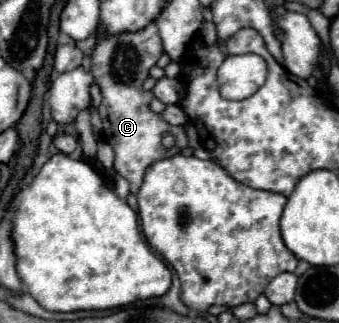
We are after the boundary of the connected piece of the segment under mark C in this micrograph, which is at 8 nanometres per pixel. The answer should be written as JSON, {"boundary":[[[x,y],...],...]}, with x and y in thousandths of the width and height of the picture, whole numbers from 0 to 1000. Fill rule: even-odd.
{"boundary":[[[442,68],[413,99],[354,99],[354,105],[319,105],[301,93],[277,155],[271,155],[271,229],[283,241],[283,260],[301,279],[301,328],[295,328],[295,365],[307,378],[301,427],[330,452],[342,495],[336,520],[354,545],[366,545],[383,563],[383,594],[401,601],[431,520],[478,489],[531,477],[549,452],[549,415],[537,390],[501,390],[472,365],[472,353],[454,353],[437,322],[454,303],[448,285],[419,279],[419,254],[437,241],[437,217],[460,198],[466,173],[478,167],[478,124],[466,105],[466,87],[454,68]],[[484,409],[507,409],[519,427],[513,458],[484,458],[478,427]]]}

